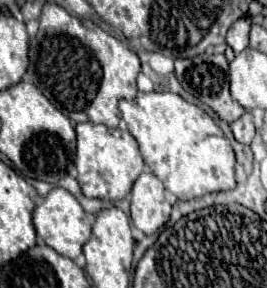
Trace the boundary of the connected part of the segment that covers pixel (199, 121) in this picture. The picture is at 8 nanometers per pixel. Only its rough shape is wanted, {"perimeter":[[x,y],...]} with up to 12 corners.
{"perimeter":[[173,92],[119,102],[179,200],[235,188],[235,150]]}

